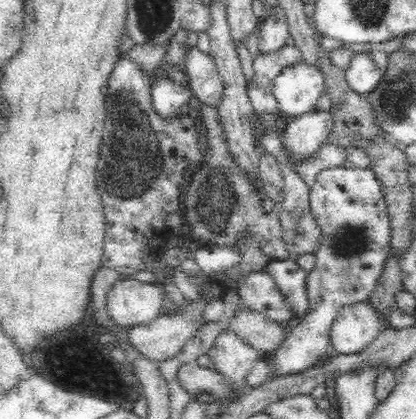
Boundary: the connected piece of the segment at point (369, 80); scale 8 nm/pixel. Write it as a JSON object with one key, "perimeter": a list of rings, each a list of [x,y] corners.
{"perimeter":[[[375,49],[354,52],[354,59],[348,71],[345,71],[350,88],[364,97],[372,94],[388,71],[388,55]]]}

